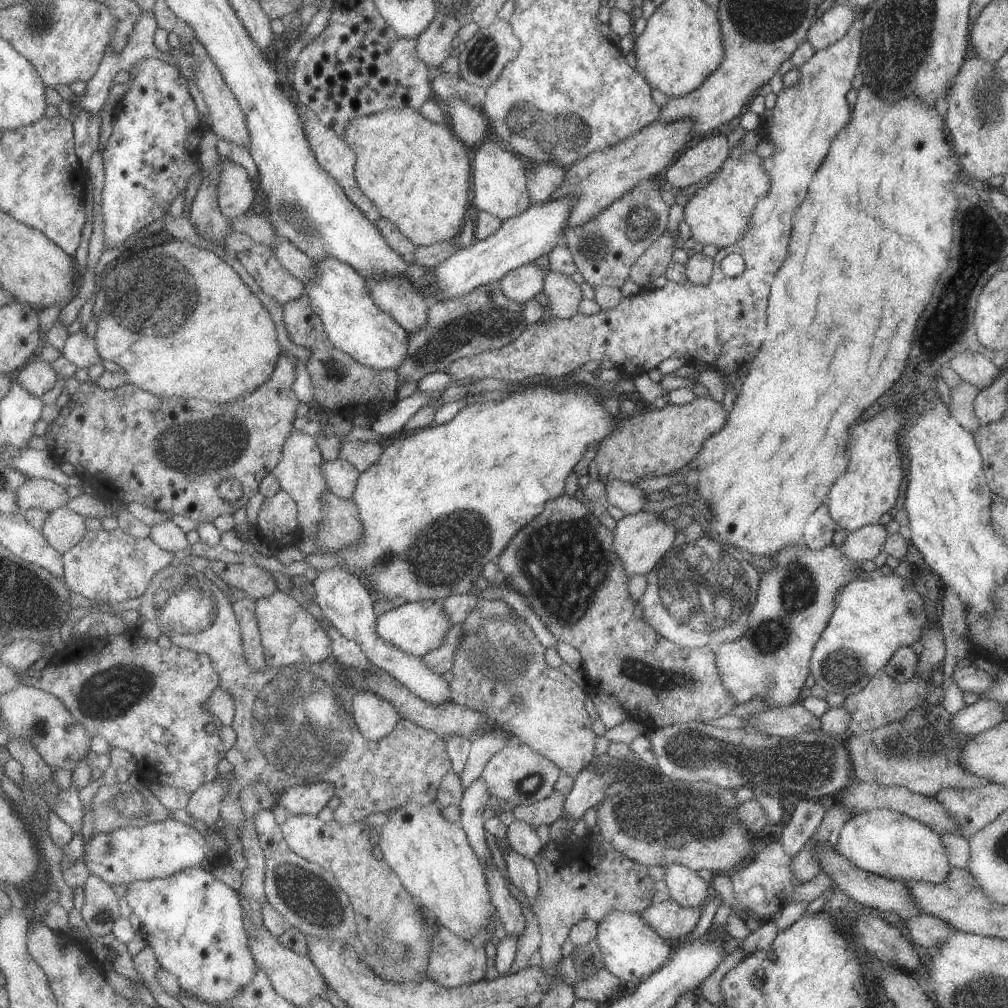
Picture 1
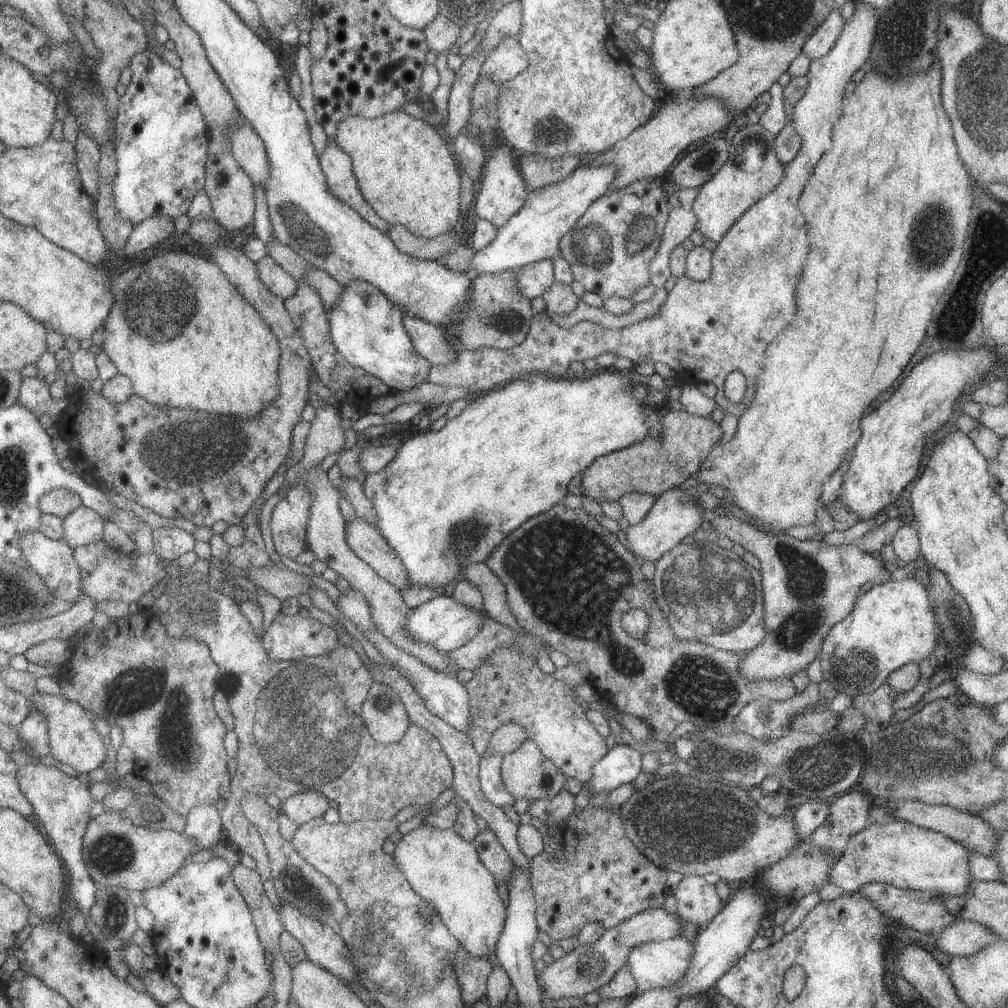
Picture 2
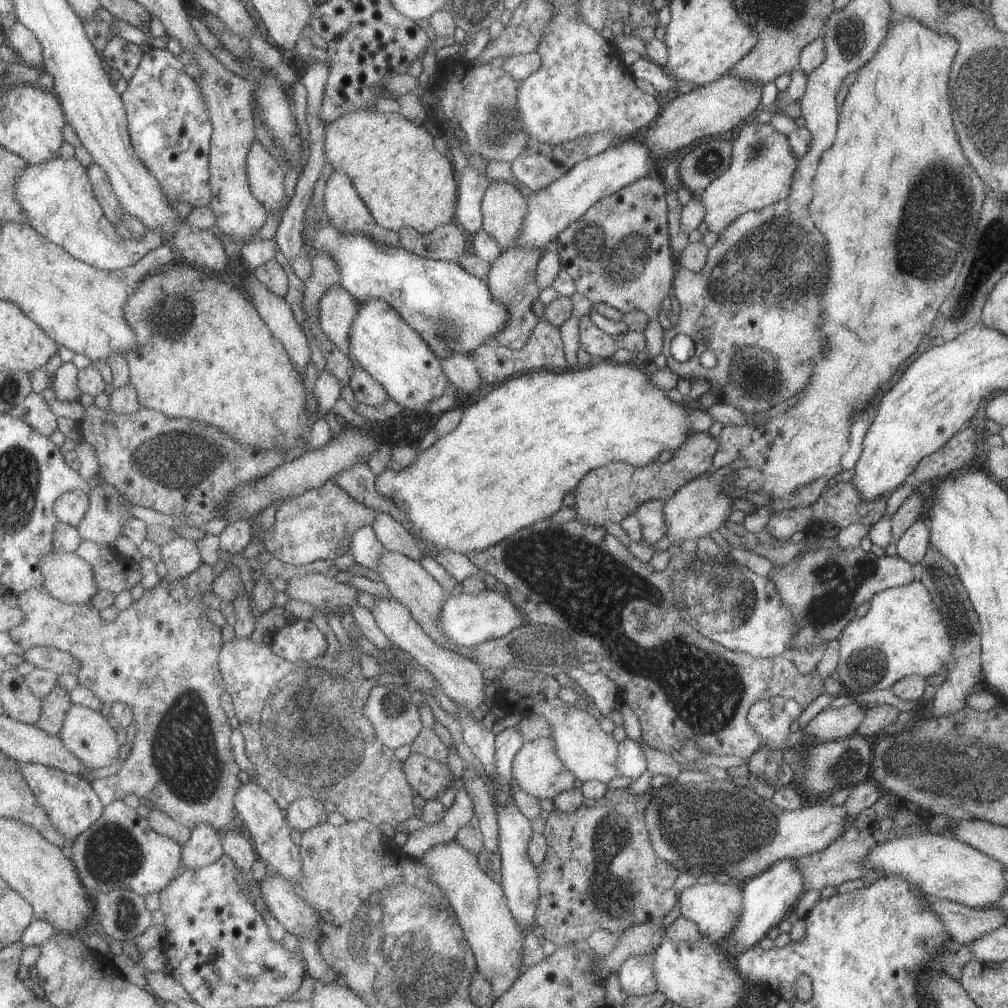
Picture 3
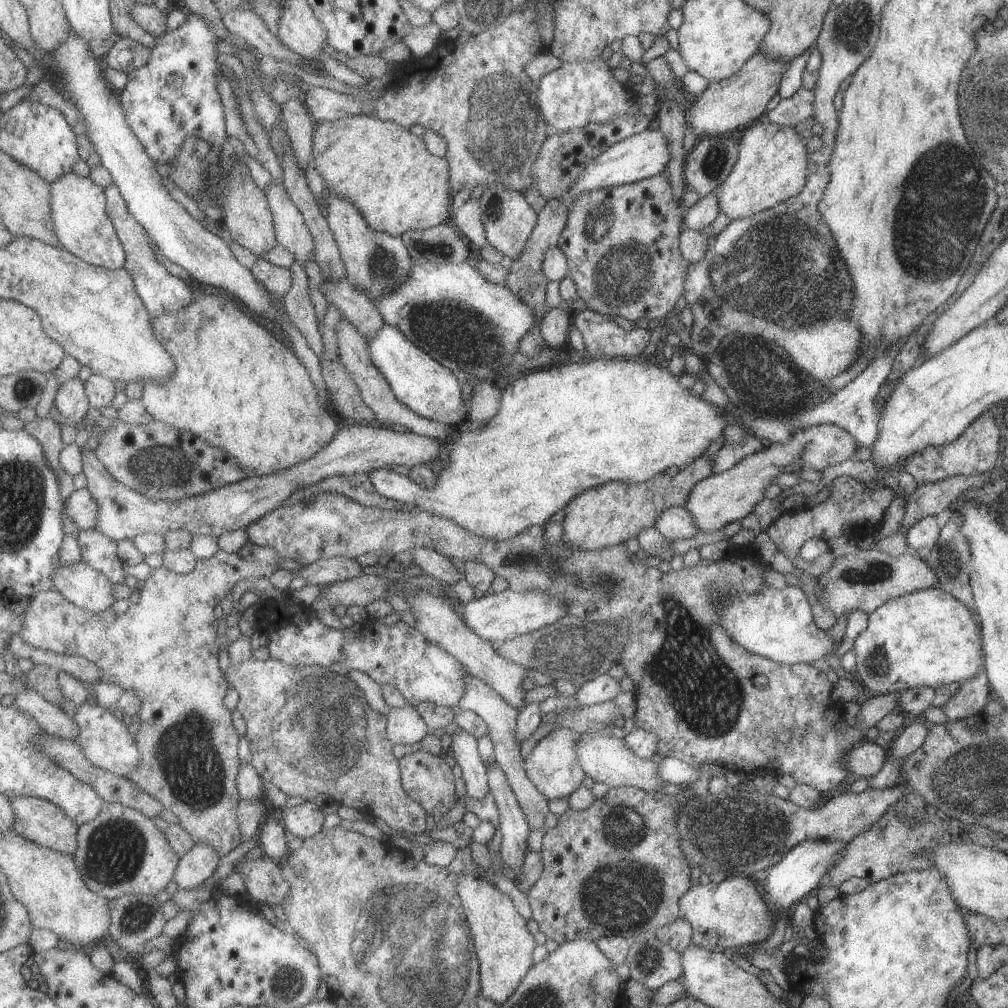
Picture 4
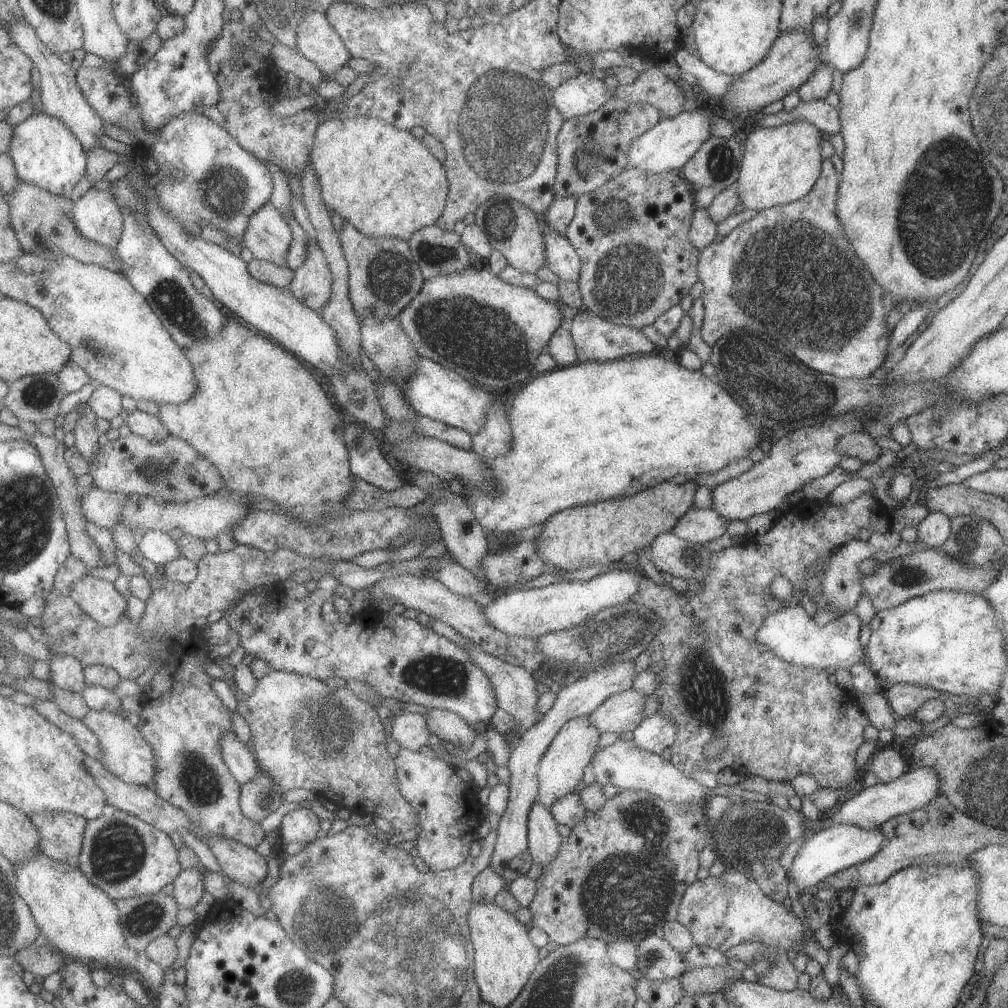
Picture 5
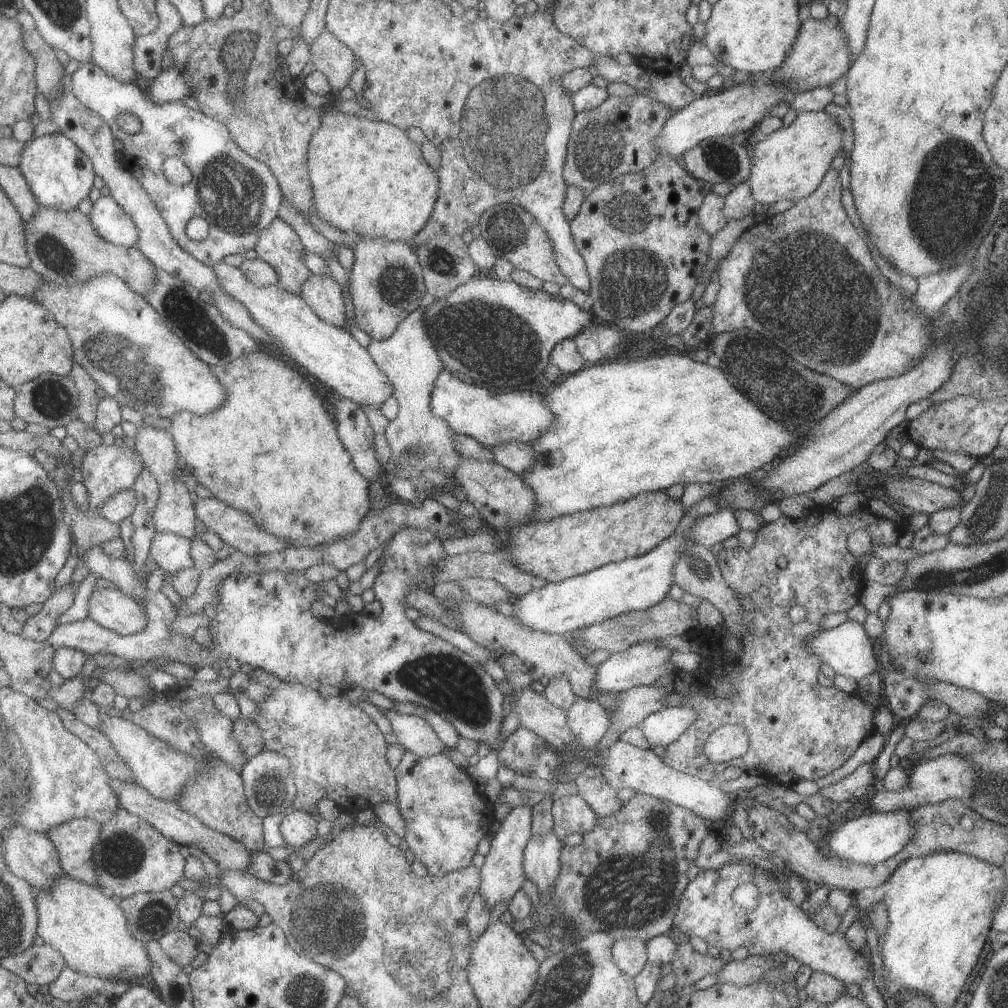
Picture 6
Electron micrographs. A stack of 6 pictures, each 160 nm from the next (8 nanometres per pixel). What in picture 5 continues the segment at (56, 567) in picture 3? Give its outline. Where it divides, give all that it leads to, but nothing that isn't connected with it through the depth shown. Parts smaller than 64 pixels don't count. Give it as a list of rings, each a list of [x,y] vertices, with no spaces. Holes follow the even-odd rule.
[[[89,573],[72,588],[72,597],[95,620],[107,626],[122,622],[129,612],[128,598],[114,586],[114,582]]]

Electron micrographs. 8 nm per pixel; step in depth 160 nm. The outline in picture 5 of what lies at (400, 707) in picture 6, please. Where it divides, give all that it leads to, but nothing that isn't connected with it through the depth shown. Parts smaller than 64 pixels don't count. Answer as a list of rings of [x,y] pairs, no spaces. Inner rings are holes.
[[[430,708],[425,718],[430,733],[453,745],[463,746],[464,749],[471,747],[477,736],[477,732],[470,724],[454,712]]]

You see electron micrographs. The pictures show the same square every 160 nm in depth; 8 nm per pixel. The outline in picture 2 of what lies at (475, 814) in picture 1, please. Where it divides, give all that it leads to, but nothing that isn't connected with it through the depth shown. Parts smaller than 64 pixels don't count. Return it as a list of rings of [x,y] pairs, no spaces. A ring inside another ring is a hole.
[[[488,753],[481,757],[479,762],[479,781],[482,792],[496,802],[505,802],[510,806],[514,804],[515,798],[505,785],[501,775],[501,764],[503,756],[500,753]]]

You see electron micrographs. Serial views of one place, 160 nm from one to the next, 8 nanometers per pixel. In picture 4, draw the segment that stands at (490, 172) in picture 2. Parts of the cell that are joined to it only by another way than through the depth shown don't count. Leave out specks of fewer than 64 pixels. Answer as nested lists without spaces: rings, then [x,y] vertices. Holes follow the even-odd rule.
[[[492,183],[483,190],[479,198],[481,219],[490,245],[506,257],[506,261],[516,261],[527,247],[529,236],[537,223],[538,215],[521,192],[507,189],[503,184]]]

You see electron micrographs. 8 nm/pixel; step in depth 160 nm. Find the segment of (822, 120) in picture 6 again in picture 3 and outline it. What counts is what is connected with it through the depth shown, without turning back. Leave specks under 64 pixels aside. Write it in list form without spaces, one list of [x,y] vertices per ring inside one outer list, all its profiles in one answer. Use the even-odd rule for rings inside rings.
[[[746,123],[733,142],[731,167],[700,193],[707,212],[703,221],[709,230],[719,235],[744,213],[762,210],[790,196],[798,163],[787,135],[778,132],[770,123]]]

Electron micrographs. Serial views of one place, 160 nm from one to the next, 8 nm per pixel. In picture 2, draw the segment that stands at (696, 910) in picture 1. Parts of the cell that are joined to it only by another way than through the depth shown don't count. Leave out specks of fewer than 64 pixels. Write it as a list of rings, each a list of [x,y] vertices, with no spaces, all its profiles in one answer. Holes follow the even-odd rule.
[[[648,909],[641,913],[636,913],[634,916],[621,922],[618,926],[605,929],[604,934],[593,943],[581,944],[569,954],[557,959],[550,966],[546,966],[542,974],[537,975],[539,985],[542,990],[542,996],[548,996],[558,1000],[560,998],[570,998],[570,996],[578,996],[580,998],[586,996],[589,992],[599,990],[602,985],[608,984],[615,972],[627,964],[629,952],[638,945],[647,942],[658,942],[672,939],[681,934],[680,918],[672,914],[668,914],[666,910],[662,909]]]

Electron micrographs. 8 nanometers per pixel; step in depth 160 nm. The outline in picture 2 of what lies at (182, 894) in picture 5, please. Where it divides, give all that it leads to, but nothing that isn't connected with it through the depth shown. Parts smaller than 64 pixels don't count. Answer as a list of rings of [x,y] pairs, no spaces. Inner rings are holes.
[[[199,804],[188,819],[186,833],[197,839],[201,850],[211,849],[225,839],[222,831],[221,812],[214,805]]]

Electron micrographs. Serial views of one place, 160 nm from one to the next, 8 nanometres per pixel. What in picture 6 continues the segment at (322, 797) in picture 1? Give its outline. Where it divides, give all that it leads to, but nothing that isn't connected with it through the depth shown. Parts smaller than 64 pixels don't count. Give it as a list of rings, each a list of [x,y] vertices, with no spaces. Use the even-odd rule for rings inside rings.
[[[292,809],[284,814],[280,831],[290,846],[300,847],[318,836],[318,823],[319,818],[315,818],[312,813]]]

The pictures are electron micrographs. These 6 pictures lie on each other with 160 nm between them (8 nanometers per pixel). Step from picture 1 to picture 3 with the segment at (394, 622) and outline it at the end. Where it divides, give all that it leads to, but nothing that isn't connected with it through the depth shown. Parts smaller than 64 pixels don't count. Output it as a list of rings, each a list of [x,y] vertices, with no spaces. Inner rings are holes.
[[[486,589],[477,595],[452,593],[441,610],[441,627],[444,634],[457,645],[475,647],[492,639],[510,634],[515,628],[528,625],[523,612],[513,603],[509,595]]]

